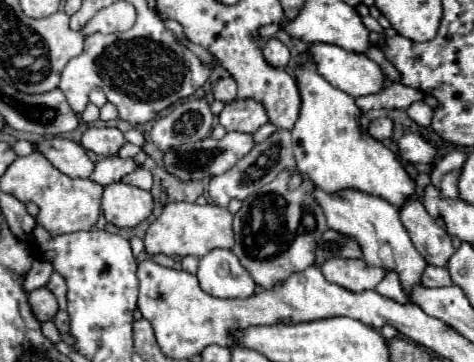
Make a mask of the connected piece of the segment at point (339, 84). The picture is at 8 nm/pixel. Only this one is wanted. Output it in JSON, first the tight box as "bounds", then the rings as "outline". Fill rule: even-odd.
{"bounds":[309,43,385,97],"outline":[[[317,43],[311,45],[309,57],[315,57],[319,73],[323,73],[331,85],[353,97],[373,95],[385,87],[385,73],[363,53],[349,53],[337,45]]]}

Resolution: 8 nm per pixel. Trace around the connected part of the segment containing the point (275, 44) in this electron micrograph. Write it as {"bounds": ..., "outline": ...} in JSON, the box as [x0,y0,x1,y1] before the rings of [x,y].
{"bounds":[263,37,289,67],"outline":[[[275,37],[267,41],[267,45],[263,47],[263,55],[265,55],[267,63],[273,67],[285,67],[289,61],[289,49]]]}

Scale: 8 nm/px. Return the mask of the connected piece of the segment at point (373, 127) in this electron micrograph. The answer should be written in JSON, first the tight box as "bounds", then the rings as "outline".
{"bounds":[369,117,393,141],"outline":[[[381,117],[381,119],[375,119],[371,125],[369,125],[369,135],[377,141],[383,141],[387,137],[391,137],[393,133],[393,121],[387,119],[387,117]]]}

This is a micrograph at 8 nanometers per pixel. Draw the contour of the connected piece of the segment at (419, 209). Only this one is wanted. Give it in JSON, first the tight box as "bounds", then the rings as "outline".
{"bounds":[399,197,455,267],"outline":[[[415,197],[409,199],[401,209],[399,209],[401,223],[411,235],[413,245],[421,253],[421,257],[429,265],[445,267],[449,257],[455,253],[451,245],[451,237],[447,231],[435,223],[435,219],[425,211],[423,203]]]}

